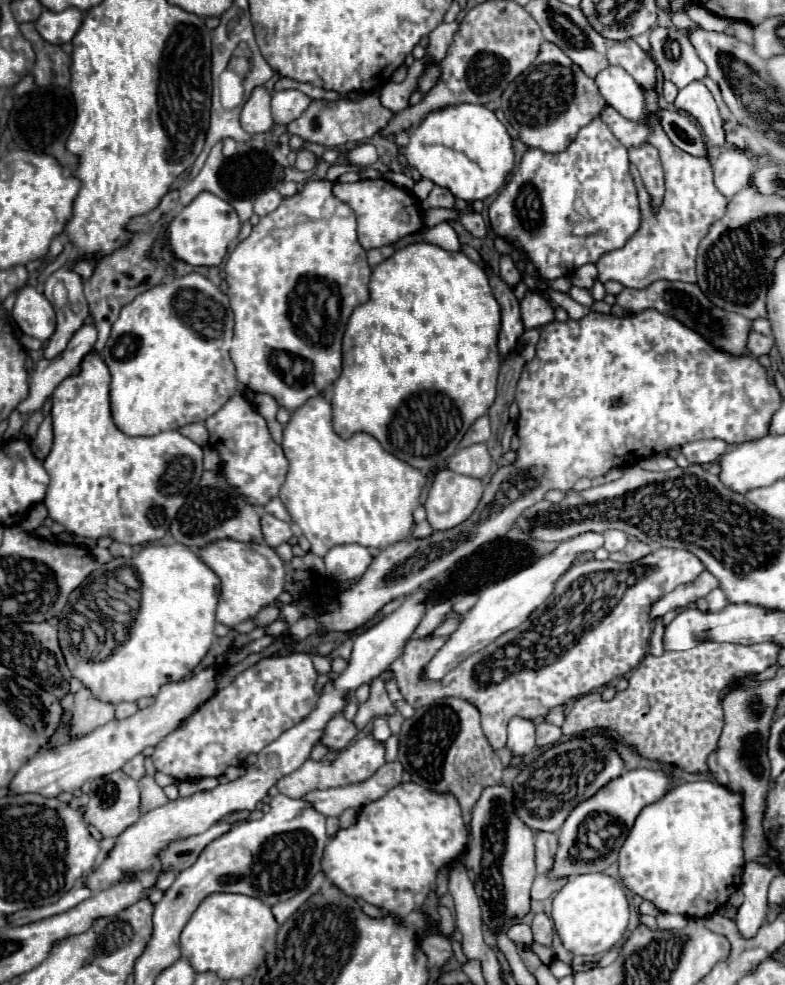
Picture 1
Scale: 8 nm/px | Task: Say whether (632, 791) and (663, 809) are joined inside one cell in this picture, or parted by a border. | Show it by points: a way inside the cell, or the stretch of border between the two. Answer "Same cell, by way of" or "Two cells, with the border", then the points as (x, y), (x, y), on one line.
Two cells, with the border (616, 866), (620, 850), (628, 834), (632, 831), (640, 812), (646, 806), (661, 800), (677, 784)

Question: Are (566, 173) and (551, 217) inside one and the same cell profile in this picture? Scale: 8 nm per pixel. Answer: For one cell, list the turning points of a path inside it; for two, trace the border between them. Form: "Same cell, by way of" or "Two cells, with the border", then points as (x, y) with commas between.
Same cell, by way of (563, 194)

